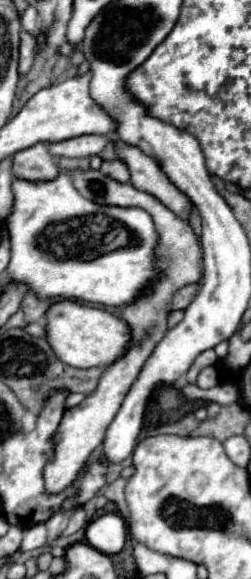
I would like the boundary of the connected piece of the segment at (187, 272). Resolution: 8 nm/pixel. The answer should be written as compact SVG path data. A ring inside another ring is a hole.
M75 169L71 173L71 179L73 179L75 189L93 203L113 205L113 207L139 207L153 217L155 231L159 235L157 245L155 245L155 267L159 269L159 281L155 283L151 295L135 297L131 303L119 309L119 317L129 325L129 331L131 331L131 339L127 343L125 353L103 369L93 393L89 393L79 405L65 411L57 427L57 433L53 435L53 459L43 467L45 491L49 495L57 495L65 487L69 487L77 479L79 469L83 469L89 455L103 443L105 431L109 423L113 421L113 417L117 415L129 387L135 383L143 363L149 359L155 345L163 339L163 335L169 329L167 319L173 311L171 307L173 295L185 285L199 283L203 277L203 247L197 235L193 233L193 227L189 225L189 221L181 219L177 213L167 209L157 197L153 197L151 193L139 191L129 183L119 183L115 179L103 177L103 173L91 171L91 169L89 171Z

